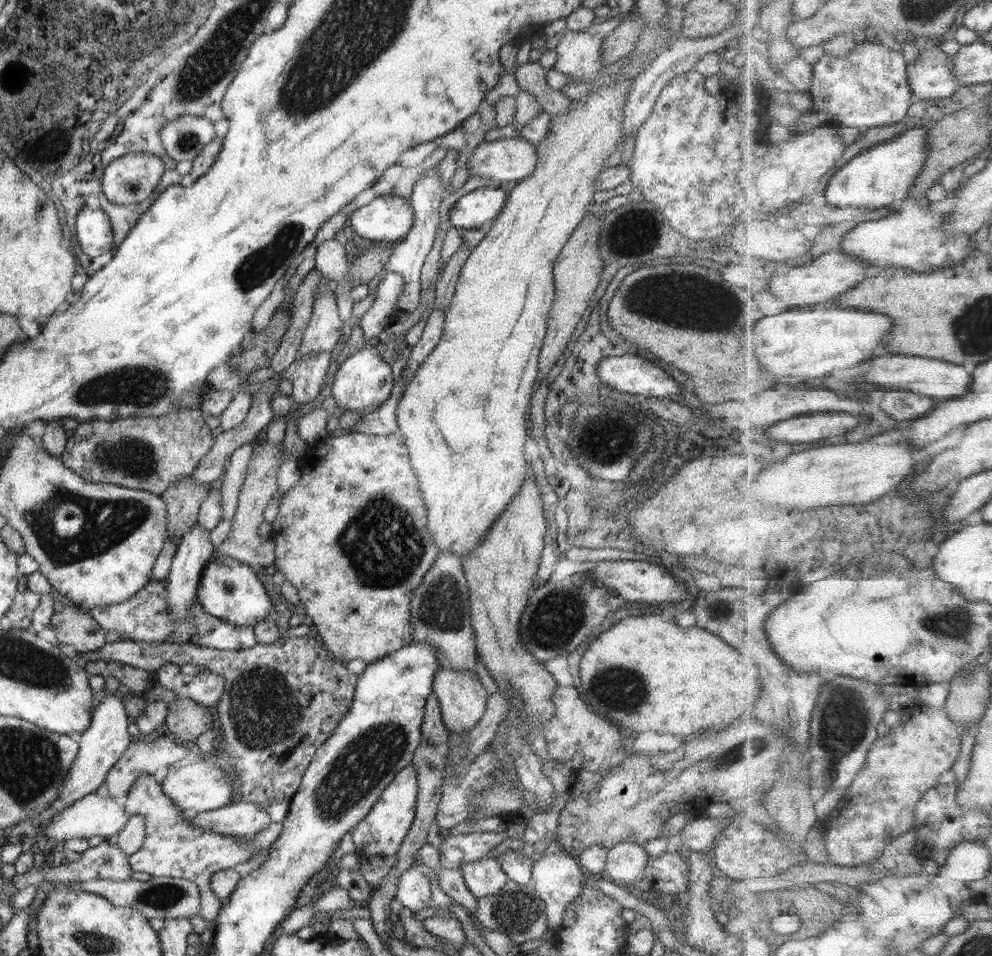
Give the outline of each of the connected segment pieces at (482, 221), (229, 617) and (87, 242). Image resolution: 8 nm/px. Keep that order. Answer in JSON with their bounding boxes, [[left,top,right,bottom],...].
[[450,184,506,230],[197,554,273,627],[76,206,113,260]]

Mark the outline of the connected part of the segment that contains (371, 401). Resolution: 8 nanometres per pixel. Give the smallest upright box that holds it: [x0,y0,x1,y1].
[330,346,394,415]

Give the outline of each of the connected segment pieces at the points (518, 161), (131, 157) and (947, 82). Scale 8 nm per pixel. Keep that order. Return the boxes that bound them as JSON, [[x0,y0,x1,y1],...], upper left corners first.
[[468,138,536,183],[102,154,168,204],[908,46,962,100]]

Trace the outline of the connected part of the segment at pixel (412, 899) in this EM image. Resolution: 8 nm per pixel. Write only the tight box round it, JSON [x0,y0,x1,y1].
[395,868,438,913]

